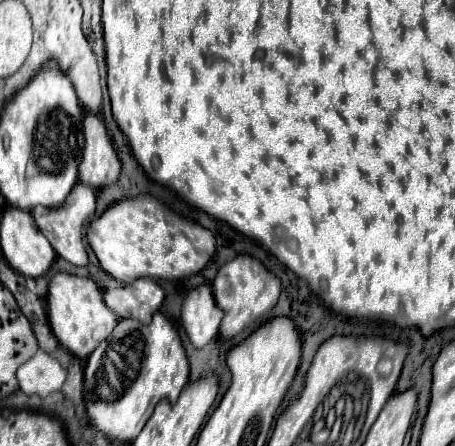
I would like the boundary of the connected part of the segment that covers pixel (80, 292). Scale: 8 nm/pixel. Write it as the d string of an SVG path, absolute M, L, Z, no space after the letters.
M56 273L48 289L48 321L52 333L64 349L68 349L78 359L86 359L100 341L104 341L118 323L118 317L104 305L102 291L92 279L74 277L68 273Z

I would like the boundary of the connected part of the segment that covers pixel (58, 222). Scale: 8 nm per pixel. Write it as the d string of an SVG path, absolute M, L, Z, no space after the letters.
M80 183L74 185L74 189L70 191L64 205L56 207L56 209L48 209L46 213L40 213L40 205L38 205L32 211L32 215L36 219L36 225L40 227L44 237L52 243L56 255L70 261L72 265L80 265L80 267L88 265L88 253L86 253L84 243L82 243L82 229L94 217L94 213L96 213L96 191L92 187L80 185Z

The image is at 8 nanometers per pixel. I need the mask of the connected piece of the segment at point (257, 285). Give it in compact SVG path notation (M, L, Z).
M240 255L228 261L224 267L220 267L212 285L216 305L224 311L224 319L220 325L222 341L230 341L234 335L242 333L248 325L264 317L278 303L280 297L280 279L276 279L258 259L250 255Z

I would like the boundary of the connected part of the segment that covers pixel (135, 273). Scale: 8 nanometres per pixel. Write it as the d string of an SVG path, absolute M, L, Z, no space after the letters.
M154 197L122 199L110 205L90 223L86 237L102 269L120 283L134 283L142 277L166 281L184 279L200 273L216 251L214 235L208 229L192 221L188 223Z

